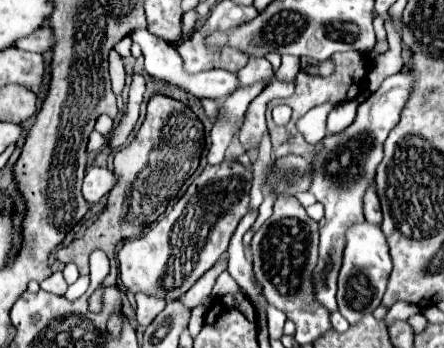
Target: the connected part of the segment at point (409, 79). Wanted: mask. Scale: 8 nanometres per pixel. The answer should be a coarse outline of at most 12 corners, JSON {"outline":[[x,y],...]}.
{"outline":[[389,76],[343,134],[323,138],[311,192],[319,222],[317,300],[337,310],[347,226],[413,92]]}

